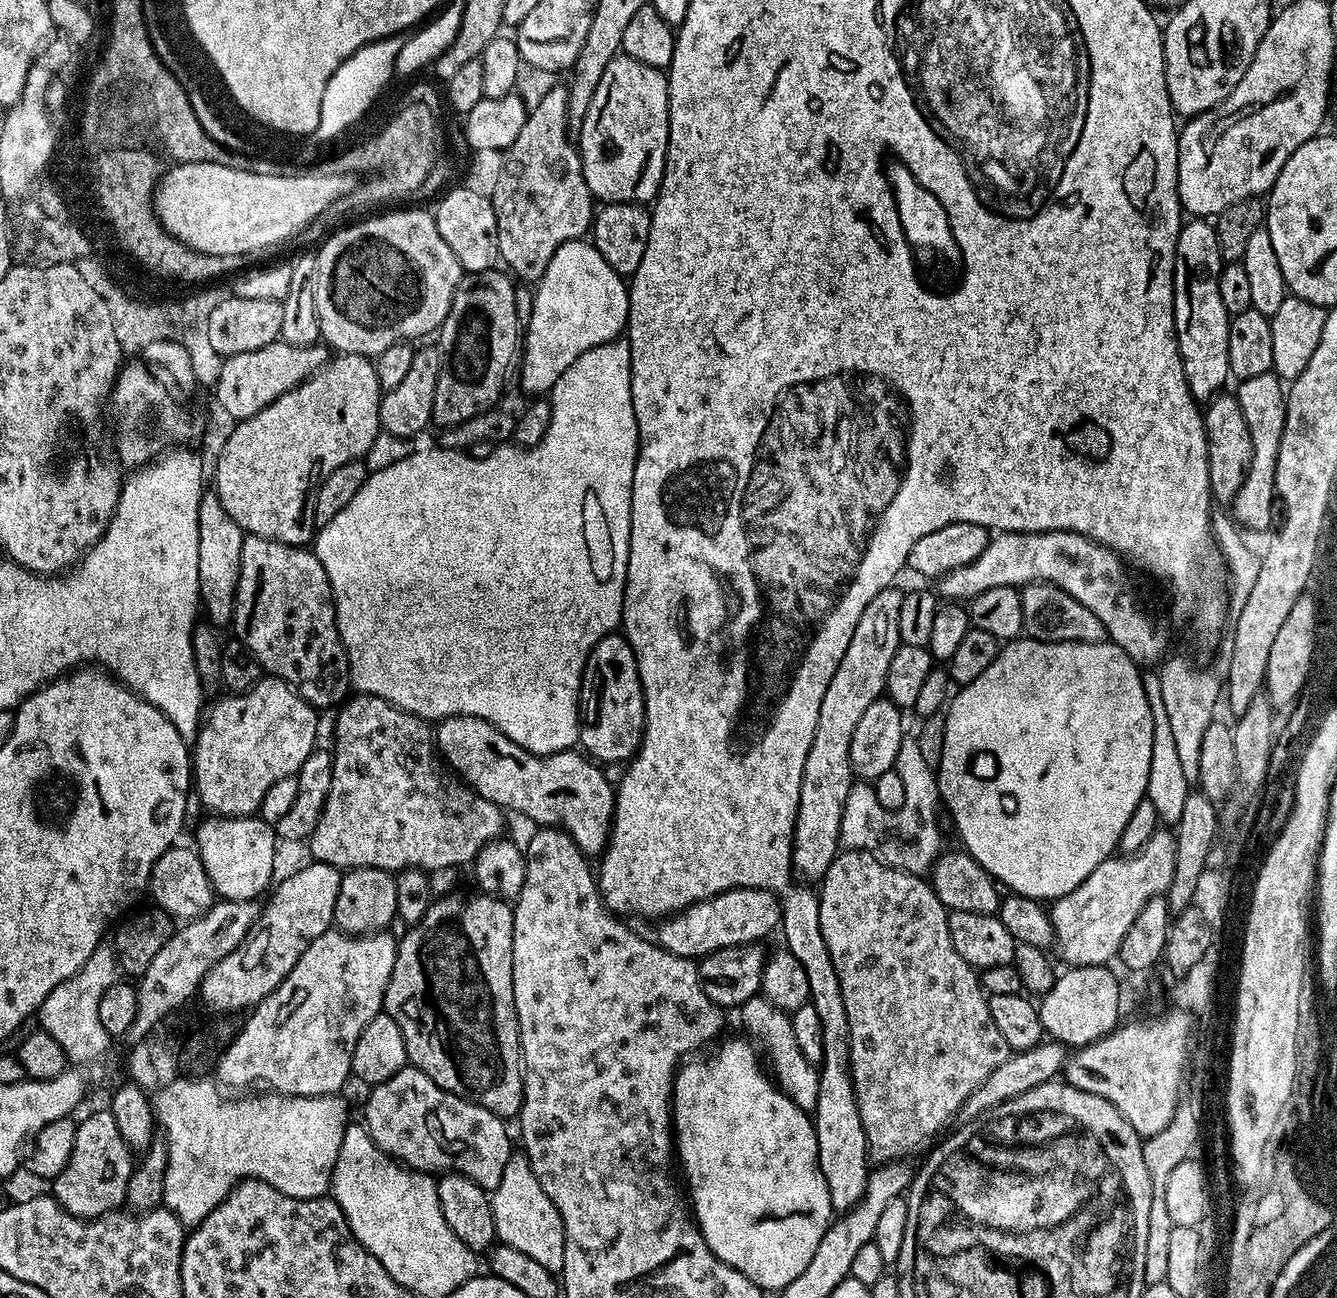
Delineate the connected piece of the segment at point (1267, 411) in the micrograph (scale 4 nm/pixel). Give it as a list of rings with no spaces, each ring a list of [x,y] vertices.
[[[1275,371],[1258,374],[1255,378],[1246,378],[1235,386],[1237,388],[1234,389],[1234,395],[1242,410],[1242,418],[1246,418],[1246,426],[1250,426],[1250,442],[1254,446],[1254,454],[1250,462],[1250,470],[1246,474],[1246,482],[1242,482],[1242,490],[1238,490],[1230,505],[1230,515],[1241,529],[1253,528],[1256,532],[1264,532],[1268,527],[1271,529],[1274,524],[1272,500],[1274,504],[1276,463],[1288,405],[1286,388]]]

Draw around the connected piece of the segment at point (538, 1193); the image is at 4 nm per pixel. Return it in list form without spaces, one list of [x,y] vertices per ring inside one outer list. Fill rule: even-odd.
[[[513,1151],[502,1172],[498,1186],[491,1191],[489,1204],[497,1239],[512,1249],[541,1263],[552,1273],[559,1273],[565,1262],[564,1223],[558,1208],[534,1178],[533,1168],[523,1151]]]

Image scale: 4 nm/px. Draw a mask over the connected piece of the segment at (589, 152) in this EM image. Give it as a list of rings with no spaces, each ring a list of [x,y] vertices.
[[[617,54],[606,66],[594,102],[578,133],[586,186],[597,201],[638,204],[655,201],[668,153],[668,77],[634,58]]]

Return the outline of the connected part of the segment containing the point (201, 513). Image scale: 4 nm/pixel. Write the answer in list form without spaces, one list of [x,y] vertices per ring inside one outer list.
[[[205,491],[198,506],[198,586],[203,615],[208,615],[207,621],[214,626],[231,625],[245,535],[238,522],[226,514],[215,491]]]

